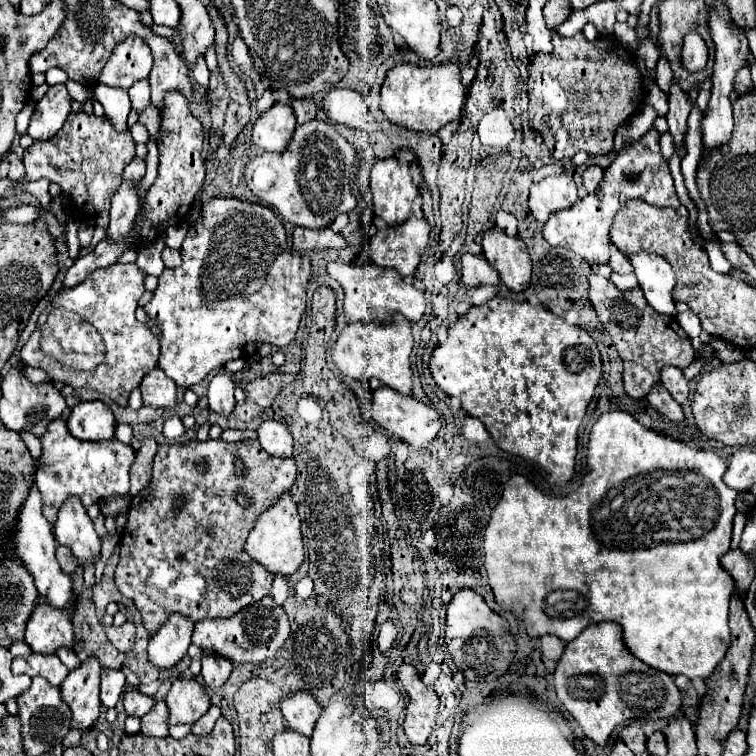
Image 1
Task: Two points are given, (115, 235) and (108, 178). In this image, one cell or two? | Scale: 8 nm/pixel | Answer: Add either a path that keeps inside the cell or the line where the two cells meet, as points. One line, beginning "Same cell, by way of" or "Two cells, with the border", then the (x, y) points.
Two cells, with the border (108, 212), (111, 207), (112, 197), (115, 195), (115, 192), (117, 192), (117, 190), (122, 186), (122, 181)

